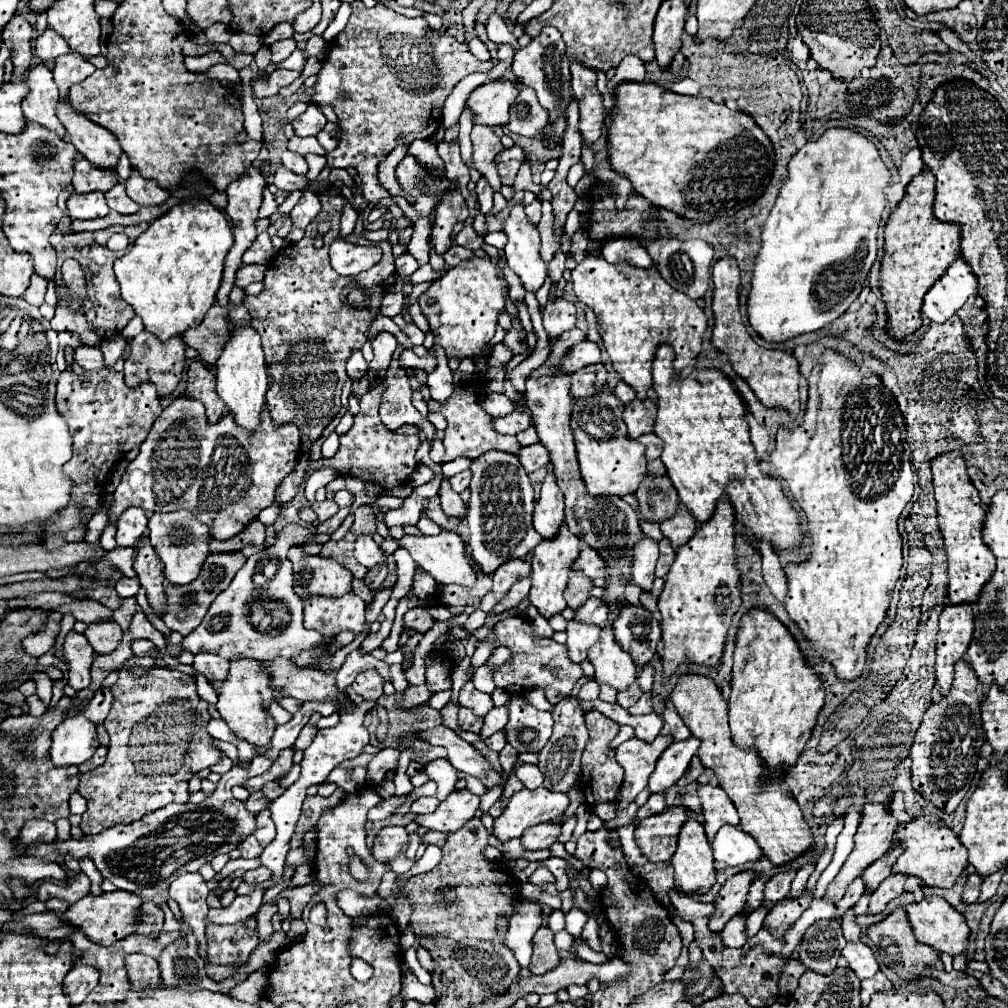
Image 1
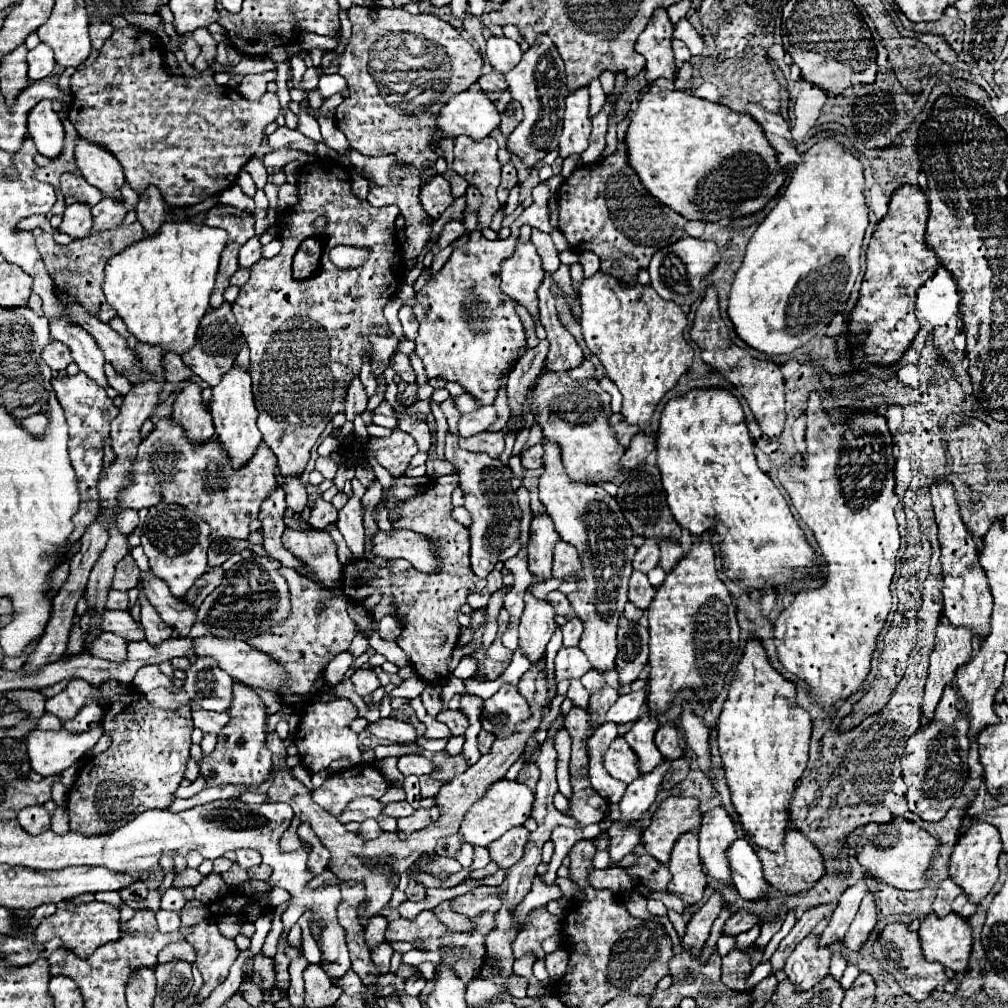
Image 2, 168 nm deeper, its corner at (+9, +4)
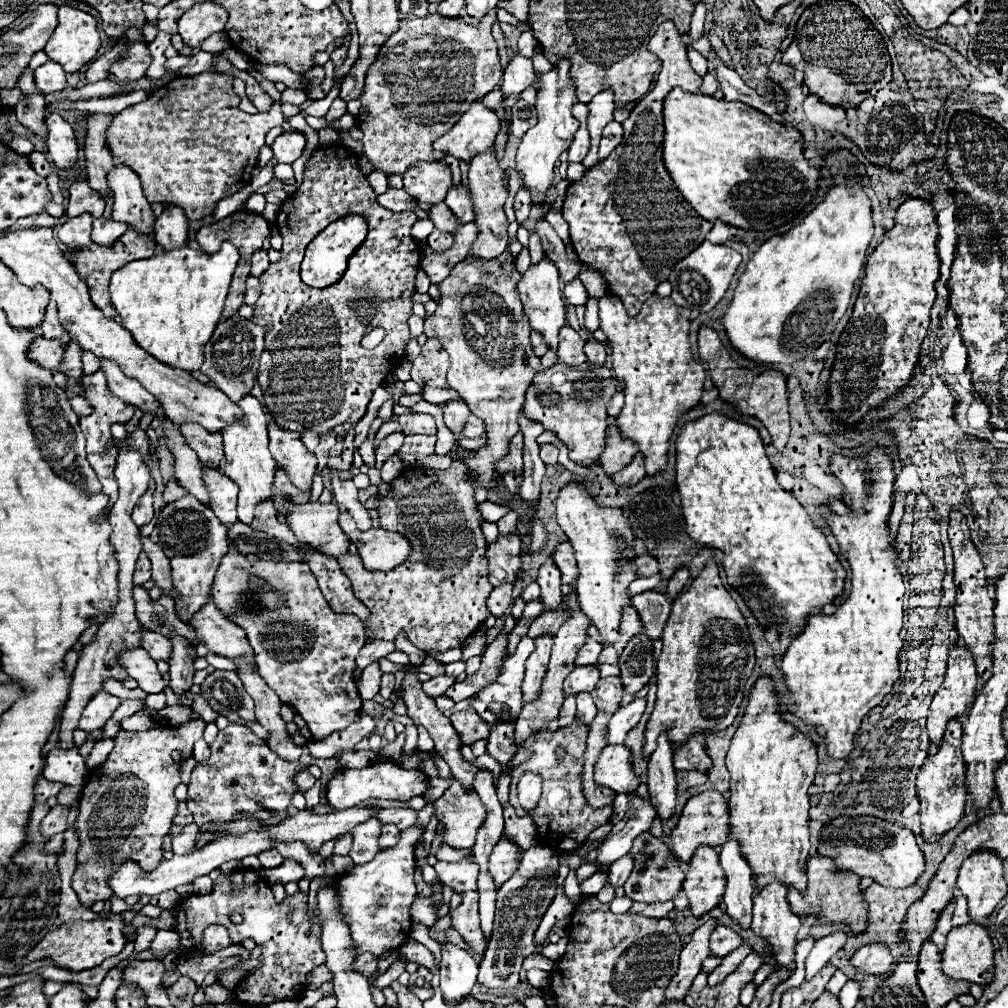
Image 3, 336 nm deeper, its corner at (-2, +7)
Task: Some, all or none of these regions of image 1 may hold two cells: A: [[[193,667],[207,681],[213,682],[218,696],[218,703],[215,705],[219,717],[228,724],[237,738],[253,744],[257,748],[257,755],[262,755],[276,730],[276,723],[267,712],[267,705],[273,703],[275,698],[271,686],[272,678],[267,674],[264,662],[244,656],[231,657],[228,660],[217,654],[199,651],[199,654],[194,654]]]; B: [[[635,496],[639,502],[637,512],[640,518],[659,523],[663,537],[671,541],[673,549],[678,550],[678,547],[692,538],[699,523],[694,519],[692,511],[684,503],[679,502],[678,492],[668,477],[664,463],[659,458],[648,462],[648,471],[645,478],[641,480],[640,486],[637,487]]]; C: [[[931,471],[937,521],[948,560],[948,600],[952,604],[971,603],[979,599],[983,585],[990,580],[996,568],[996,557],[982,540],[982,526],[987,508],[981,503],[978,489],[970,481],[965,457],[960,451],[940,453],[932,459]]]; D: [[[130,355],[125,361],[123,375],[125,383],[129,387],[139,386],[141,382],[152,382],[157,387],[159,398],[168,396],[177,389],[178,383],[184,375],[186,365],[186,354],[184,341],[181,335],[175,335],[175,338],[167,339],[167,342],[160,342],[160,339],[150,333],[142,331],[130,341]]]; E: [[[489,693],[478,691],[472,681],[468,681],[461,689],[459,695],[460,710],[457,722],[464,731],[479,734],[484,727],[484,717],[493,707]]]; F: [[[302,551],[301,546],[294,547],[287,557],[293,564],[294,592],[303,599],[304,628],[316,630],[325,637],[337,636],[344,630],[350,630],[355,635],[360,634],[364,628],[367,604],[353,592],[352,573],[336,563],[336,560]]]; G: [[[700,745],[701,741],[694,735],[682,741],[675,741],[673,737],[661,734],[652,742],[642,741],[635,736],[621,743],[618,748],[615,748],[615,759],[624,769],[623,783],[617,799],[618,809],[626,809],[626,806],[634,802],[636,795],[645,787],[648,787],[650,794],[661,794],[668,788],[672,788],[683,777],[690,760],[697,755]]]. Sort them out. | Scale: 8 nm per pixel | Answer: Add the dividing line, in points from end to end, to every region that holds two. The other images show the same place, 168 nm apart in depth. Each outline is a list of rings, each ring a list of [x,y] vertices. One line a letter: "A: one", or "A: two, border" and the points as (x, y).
A: two, border (229, 660), (226, 676), (219, 683), (217, 692)
B: two, border (679, 502), (674, 514), (659, 523)
C: one
D: one
E: two, border (460, 706), (468, 707), (478, 717), (482, 718)
F: two, border (352, 592), (336, 597), (309, 595), (304, 600)
G: two, border (674, 741), (655, 760), (654, 768), (646, 783), (647, 786)

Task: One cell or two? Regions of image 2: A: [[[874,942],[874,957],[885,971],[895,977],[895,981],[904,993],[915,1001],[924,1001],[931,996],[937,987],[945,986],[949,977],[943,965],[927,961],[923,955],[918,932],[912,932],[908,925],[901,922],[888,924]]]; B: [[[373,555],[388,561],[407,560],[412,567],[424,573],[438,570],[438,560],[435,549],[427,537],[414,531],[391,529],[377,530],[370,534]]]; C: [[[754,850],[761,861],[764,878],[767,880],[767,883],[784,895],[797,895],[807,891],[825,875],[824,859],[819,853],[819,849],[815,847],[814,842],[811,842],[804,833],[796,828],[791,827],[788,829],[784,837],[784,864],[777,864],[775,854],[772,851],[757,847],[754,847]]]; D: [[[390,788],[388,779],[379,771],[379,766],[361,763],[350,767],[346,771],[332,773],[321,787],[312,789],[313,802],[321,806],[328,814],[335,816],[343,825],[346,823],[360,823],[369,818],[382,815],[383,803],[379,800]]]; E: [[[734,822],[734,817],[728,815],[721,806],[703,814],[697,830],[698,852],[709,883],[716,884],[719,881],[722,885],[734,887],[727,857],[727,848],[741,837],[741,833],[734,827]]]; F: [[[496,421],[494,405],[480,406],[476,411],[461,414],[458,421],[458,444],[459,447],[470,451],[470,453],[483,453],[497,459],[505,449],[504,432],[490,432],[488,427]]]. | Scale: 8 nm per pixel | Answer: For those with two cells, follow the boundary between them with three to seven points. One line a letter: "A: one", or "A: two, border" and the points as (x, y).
A: one
B: one
C: one
D: two, border (378, 799), (373, 796), (359, 795), (353, 798), (336, 817)
E: one
F: two, border (487, 431), (483, 430), (468, 437), (458, 436)

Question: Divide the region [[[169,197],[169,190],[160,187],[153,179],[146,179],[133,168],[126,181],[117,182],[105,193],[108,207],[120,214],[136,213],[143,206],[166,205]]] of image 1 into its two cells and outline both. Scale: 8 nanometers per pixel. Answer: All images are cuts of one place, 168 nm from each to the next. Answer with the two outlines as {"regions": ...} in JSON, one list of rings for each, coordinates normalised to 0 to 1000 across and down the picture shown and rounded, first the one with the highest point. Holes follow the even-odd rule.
{"regions":[[[[132,167],[129,176],[121,181],[125,192],[140,205],[165,203],[166,198],[170,195],[168,188],[159,186],[157,181],[152,178],[145,178]]],[[[116,181],[104,191],[104,197],[107,205],[110,208],[119,212],[131,212],[140,209],[141,205],[132,199],[132,197],[125,192],[122,181]]]]}

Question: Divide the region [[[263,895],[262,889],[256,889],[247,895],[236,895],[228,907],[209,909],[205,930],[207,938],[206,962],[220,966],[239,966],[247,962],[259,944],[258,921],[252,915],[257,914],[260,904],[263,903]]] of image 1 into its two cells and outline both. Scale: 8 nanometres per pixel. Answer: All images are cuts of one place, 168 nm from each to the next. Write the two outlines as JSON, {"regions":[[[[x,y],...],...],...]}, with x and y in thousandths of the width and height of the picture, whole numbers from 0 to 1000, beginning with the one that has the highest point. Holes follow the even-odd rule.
{"regions":[[[[254,882],[245,888],[234,888],[232,894],[226,900],[218,900],[218,902],[207,902],[205,907],[205,915],[214,917],[231,917],[246,912],[250,908],[254,908],[258,897],[260,897],[260,890],[262,884]]],[[[246,910],[236,916],[205,915],[204,954],[218,958],[237,958],[245,954],[257,937],[256,914]]]]}

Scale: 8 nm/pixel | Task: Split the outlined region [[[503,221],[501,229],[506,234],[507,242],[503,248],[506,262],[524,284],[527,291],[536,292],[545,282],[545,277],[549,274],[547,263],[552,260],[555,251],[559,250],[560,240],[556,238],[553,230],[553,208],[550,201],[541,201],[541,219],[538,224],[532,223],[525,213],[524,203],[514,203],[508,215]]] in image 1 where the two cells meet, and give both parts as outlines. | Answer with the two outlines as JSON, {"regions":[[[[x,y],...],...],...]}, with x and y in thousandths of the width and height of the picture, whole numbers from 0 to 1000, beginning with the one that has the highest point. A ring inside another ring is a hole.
{"regions":[[[[537,199],[537,217],[533,222],[536,234],[535,251],[538,258],[542,261],[548,258],[551,249],[555,248],[556,238],[552,236],[549,228],[549,206],[546,199]]],[[[510,201],[503,216],[497,227],[503,235],[499,246],[502,260],[516,275],[521,287],[532,290],[545,272],[543,261],[535,251],[536,234],[533,222],[524,217],[520,201]]]]}

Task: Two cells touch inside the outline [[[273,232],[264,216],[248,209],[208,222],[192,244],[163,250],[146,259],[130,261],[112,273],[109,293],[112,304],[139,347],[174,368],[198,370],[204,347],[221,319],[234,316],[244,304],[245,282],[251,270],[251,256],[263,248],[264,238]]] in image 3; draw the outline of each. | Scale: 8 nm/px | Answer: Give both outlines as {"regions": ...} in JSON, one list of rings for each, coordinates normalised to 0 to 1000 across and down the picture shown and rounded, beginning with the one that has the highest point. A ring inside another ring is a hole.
{"regions":[[[[239,207],[224,214],[224,216],[219,216],[219,218],[206,220],[194,231],[193,242],[197,247],[211,251],[219,245],[219,240],[226,238],[231,240],[238,253],[236,263],[234,263],[233,273],[230,275],[227,290],[222,299],[219,316],[232,313],[238,307],[238,304],[243,301],[243,280],[249,268],[249,254],[256,247],[261,246],[260,241],[262,240],[262,236],[270,230],[271,224],[263,218],[261,213],[253,212],[246,207]]],[[[219,240],[219,245],[211,251],[203,250],[190,242],[181,243],[178,247],[162,248],[145,257],[129,259],[111,271],[108,291],[111,302],[121,315],[121,323],[129,329],[138,344],[147,351],[173,365],[185,369],[196,367],[202,357],[202,344],[208,338],[214,322],[219,319],[222,299],[238,253],[231,240]]]]}

